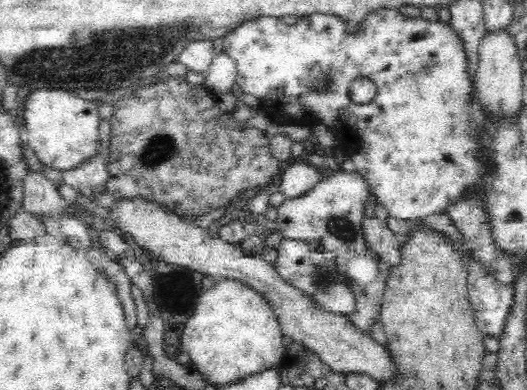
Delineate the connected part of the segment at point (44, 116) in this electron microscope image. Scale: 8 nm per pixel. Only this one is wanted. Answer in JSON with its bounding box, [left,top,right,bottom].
[24,88,101,173]

